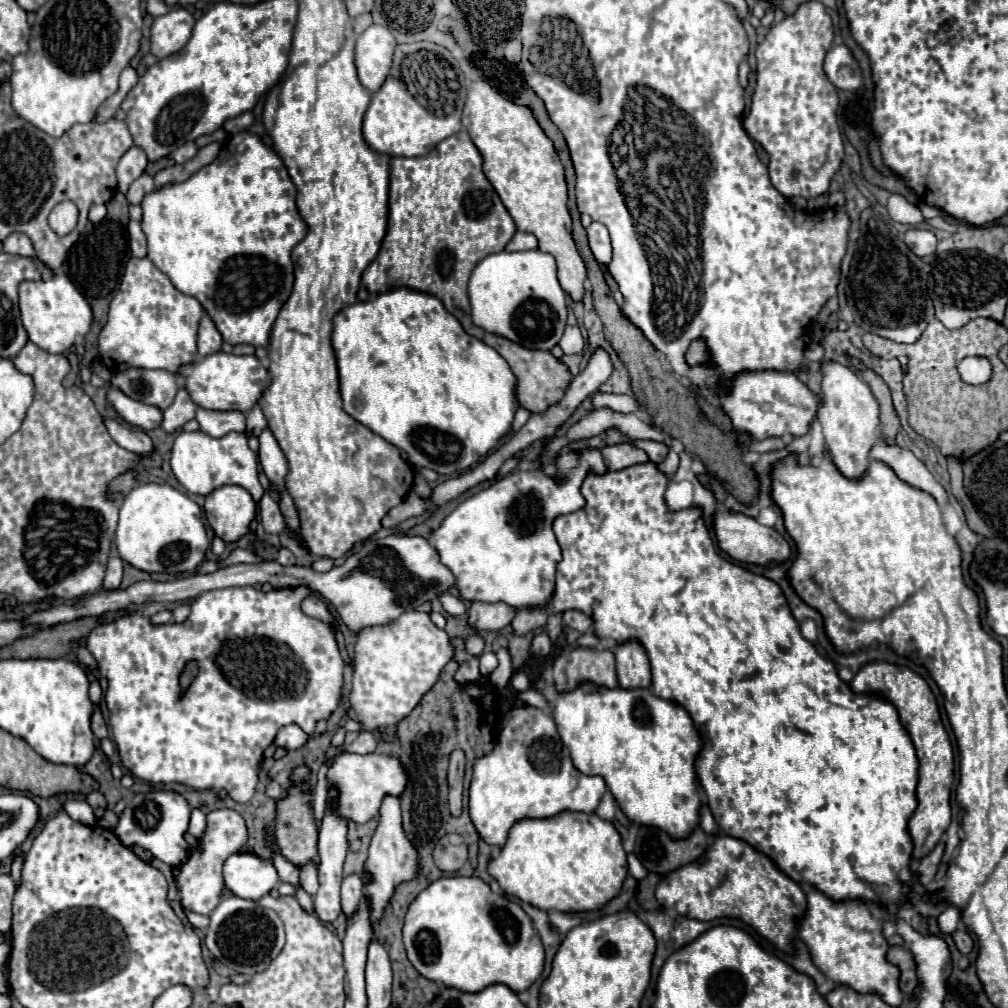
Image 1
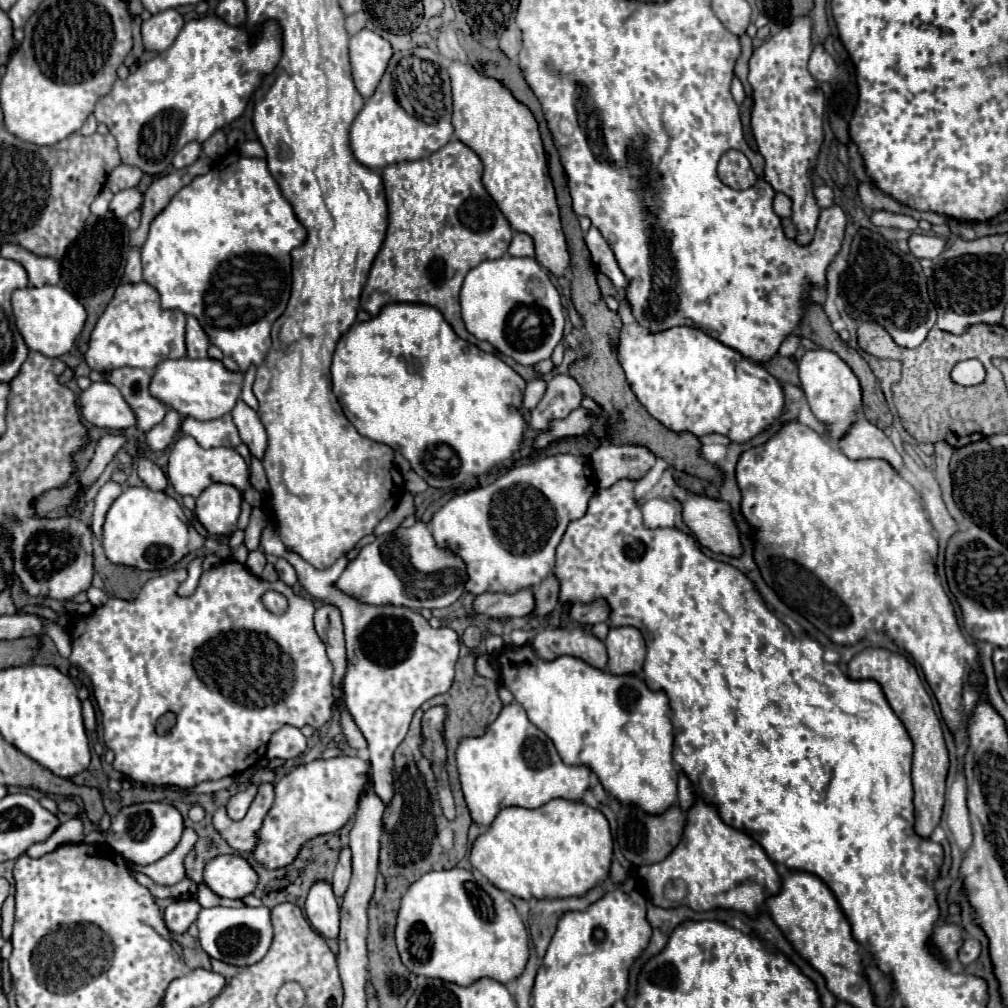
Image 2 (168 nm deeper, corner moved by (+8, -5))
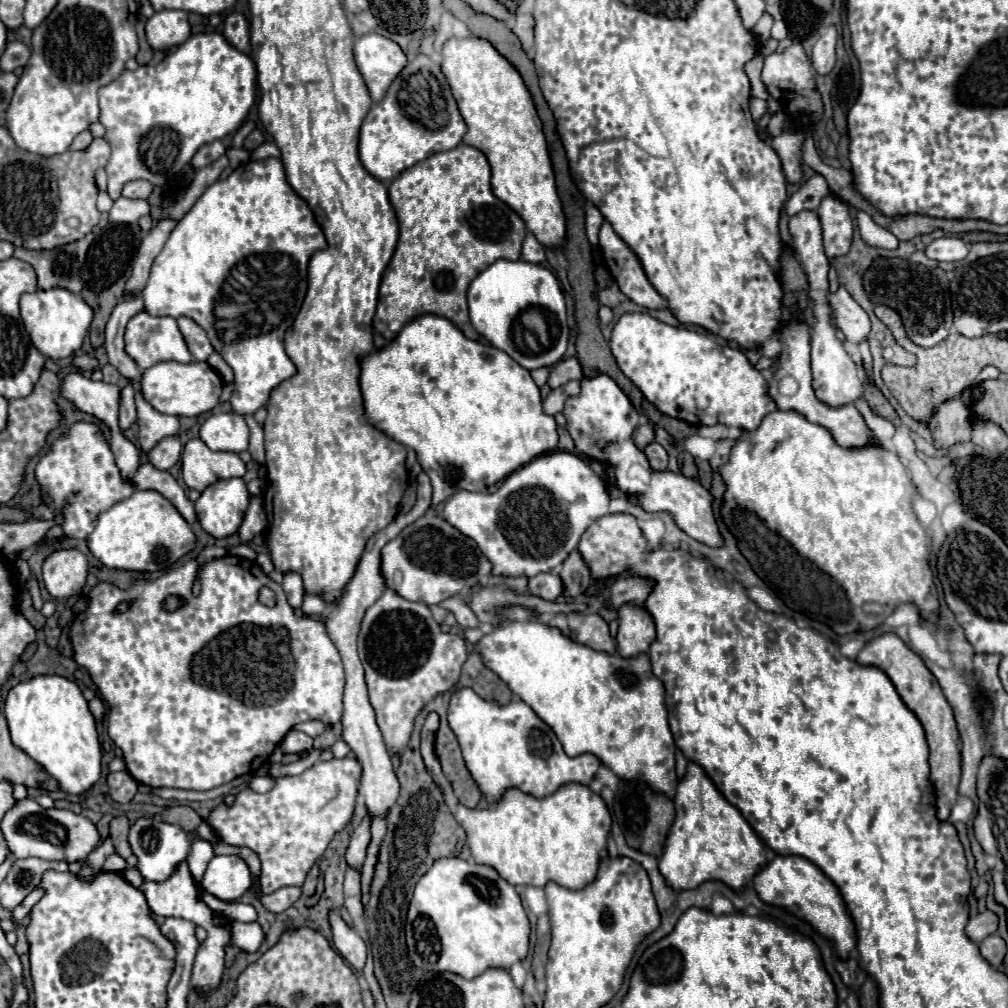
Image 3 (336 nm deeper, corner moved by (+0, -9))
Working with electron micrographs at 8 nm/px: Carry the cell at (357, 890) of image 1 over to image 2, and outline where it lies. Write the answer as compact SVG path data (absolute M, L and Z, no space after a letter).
M342 847L340 855L338 855L338 865L334 871L334 879L332 879L332 889L336 897L342 897L348 883L350 883L350 847Z

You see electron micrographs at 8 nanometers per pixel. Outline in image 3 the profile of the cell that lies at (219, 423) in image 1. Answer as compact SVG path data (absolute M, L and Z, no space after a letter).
M216 411L200 425L200 439L212 451L232 451L232 453L246 451L248 437L250 431L244 417L236 413Z

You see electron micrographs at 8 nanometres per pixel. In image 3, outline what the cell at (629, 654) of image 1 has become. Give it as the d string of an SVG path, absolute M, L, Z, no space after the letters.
M626 605L620 609L620 627L616 635L620 657L630 659L638 657L640 653L648 653L654 637L654 621L642 607Z

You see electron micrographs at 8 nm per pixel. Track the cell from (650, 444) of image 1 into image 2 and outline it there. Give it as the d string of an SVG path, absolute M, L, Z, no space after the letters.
M604 443L590 455L590 461L600 481L598 485L608 489L622 479L642 479L654 467L656 455L642 445Z

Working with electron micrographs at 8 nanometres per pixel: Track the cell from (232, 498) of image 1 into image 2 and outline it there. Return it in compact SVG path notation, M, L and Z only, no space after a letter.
M214 483L196 499L196 517L210 535L228 537L238 527L242 495L232 485Z

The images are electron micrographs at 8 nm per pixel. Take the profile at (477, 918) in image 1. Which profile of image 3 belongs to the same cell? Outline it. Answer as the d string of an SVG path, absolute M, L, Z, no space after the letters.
M444 857L430 867L414 889L406 917L406 945L414 965L424 971L450 971L464 979L474 979L490 967L510 969L514 963L526 959L530 949L528 937L530 921L516 889L488 865L468 863L458 857Z

